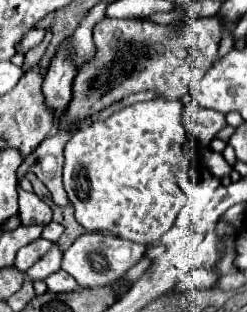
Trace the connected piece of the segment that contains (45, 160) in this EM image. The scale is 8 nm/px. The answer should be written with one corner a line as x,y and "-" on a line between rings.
223,16
195,18
191,24
181,26
163,26
139,18
103,18
101,22
97,22
93,28
95,56
87,64
83,64
83,68
79,68
73,80
73,98
65,108
65,114
61,114
59,118
57,132
45,138
41,146
33,150
33,154
23,158
23,164
17,170
18,182
25,177
25,172
33,172
49,188
55,204
69,204
61,180
65,162
63,150
65,142
81,128
81,124
97,112
137,92
155,92
157,98
181,100
189,92
191,84
199,84
203,74
207,74
207,70
215,62
225,32
227,22

